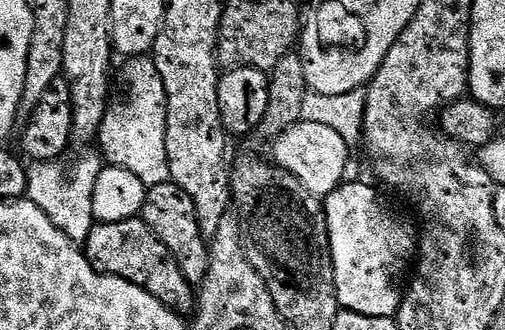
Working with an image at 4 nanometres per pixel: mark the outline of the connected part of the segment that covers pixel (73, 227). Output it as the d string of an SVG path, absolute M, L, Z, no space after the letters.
M99 154L84 155L73 167L63 167L60 161L36 161L27 168L28 190L26 198L50 221L71 243L84 245L88 242L88 235L92 232L94 220L92 217L92 198L94 197L94 181L102 166Z

